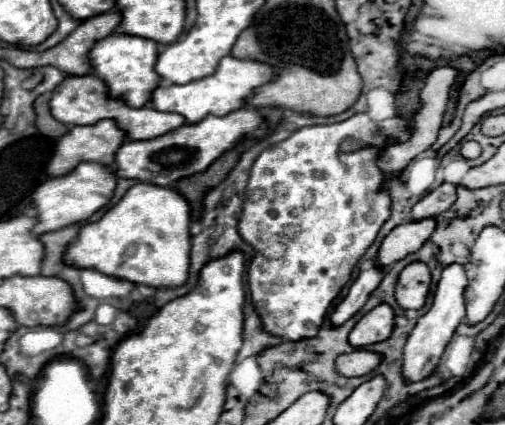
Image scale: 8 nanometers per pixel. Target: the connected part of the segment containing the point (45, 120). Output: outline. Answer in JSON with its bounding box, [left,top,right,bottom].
[35,94,69,138]

